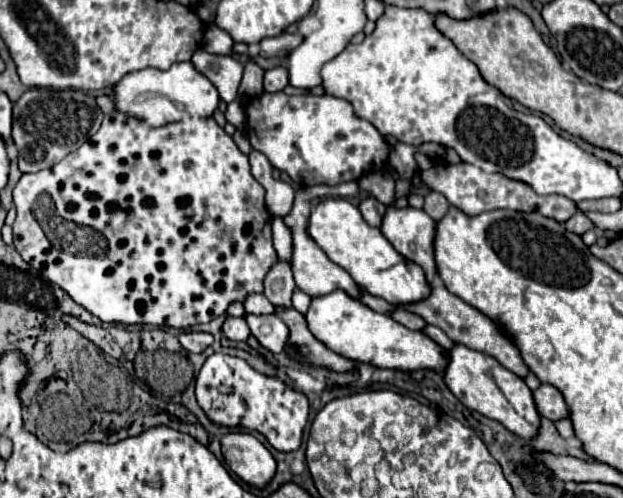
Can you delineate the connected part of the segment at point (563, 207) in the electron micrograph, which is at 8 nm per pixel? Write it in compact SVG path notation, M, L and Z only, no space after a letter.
M458 163L458 165L434 165L428 171L422 171L424 183L432 189L442 193L450 205L458 207L466 215L480 215L492 209L512 209L512 211L524 211L524 213L540 213L544 217L556 219L558 223L568 221L576 213L576 203L562 197L562 195L536 195L530 185L522 185L520 181L510 181L508 177L502 177L500 173L484 173L482 169L468 165L468 163Z

